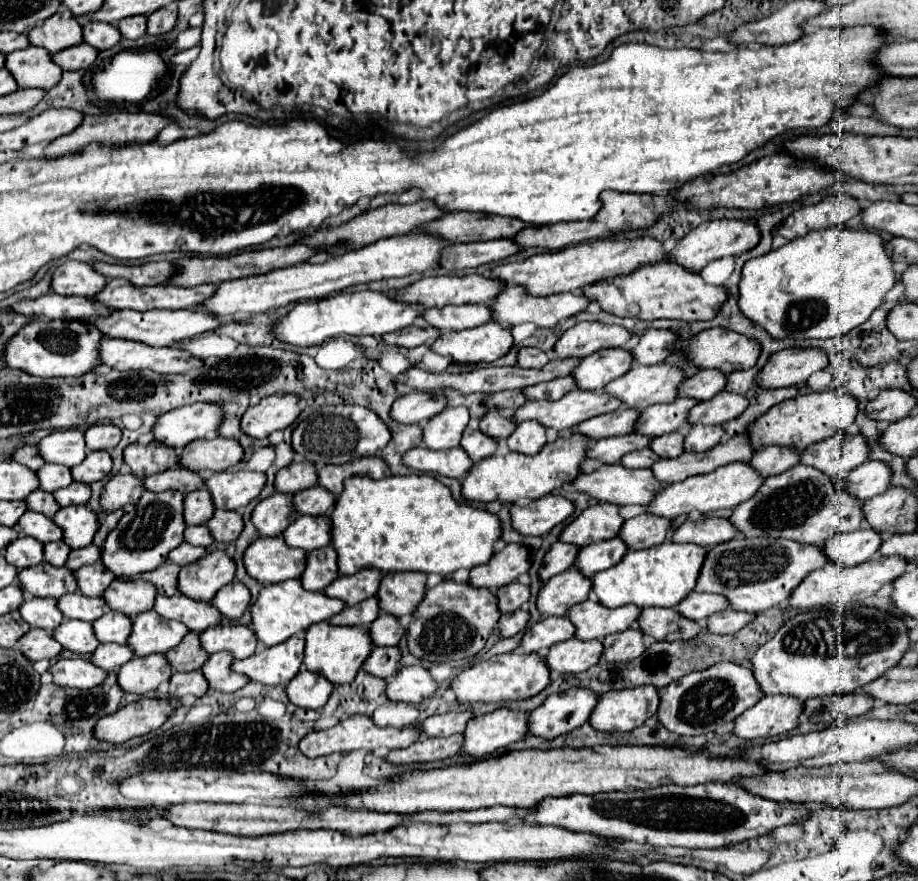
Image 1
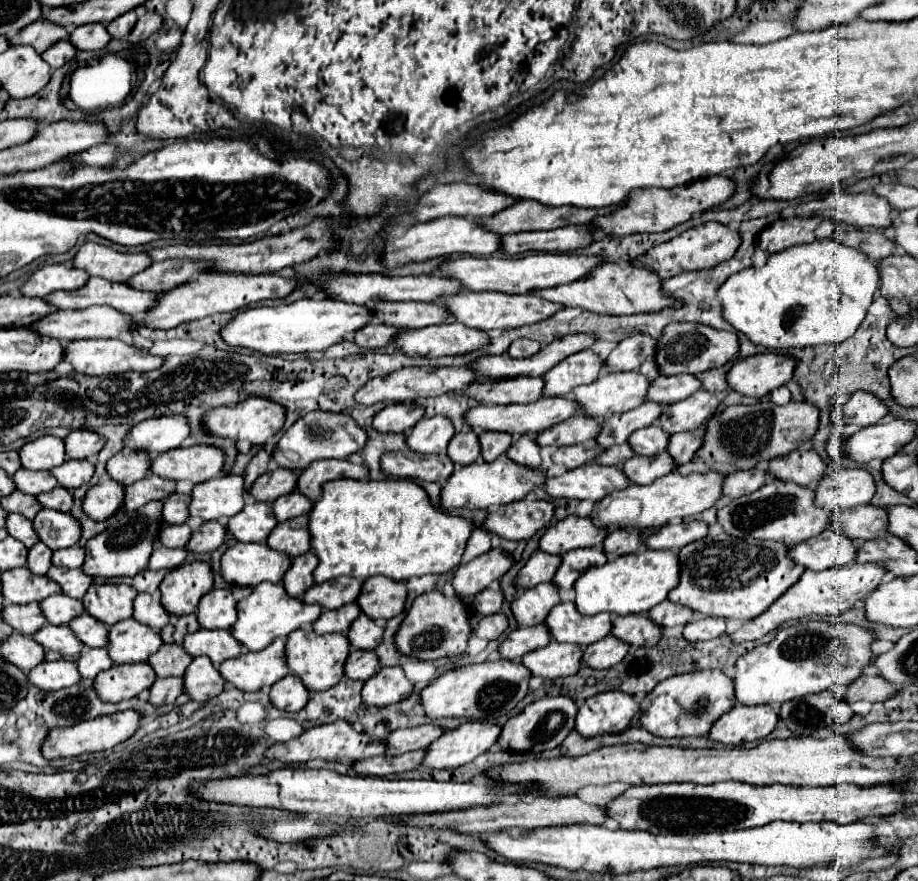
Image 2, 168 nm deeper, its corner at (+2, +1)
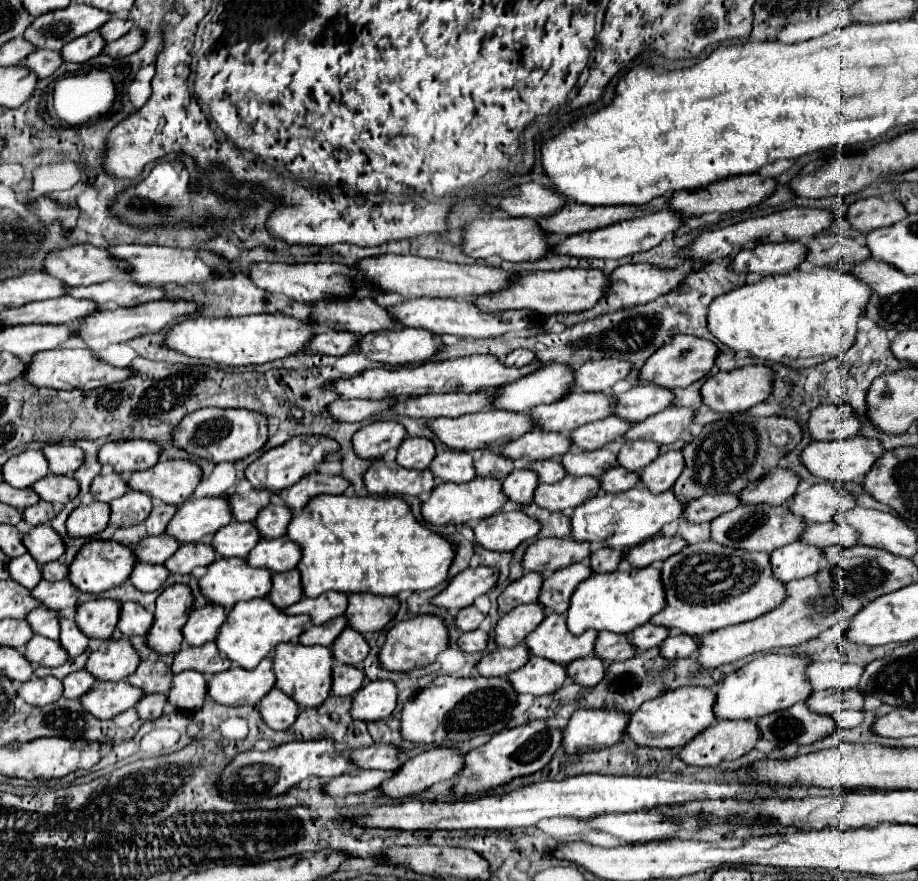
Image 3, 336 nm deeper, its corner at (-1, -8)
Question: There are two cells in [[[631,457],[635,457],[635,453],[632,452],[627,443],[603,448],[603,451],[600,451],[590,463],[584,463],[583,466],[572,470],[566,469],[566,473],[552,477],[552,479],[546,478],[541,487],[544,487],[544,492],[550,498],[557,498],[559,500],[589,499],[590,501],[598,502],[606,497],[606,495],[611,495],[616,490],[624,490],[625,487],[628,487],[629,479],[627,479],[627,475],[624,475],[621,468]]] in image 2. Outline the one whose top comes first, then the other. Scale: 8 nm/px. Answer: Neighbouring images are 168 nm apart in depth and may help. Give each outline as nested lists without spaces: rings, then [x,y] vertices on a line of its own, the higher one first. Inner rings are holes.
[[[623,443],[613,447],[603,448],[603,451],[600,451],[591,462],[598,465],[622,468],[624,463],[631,457],[635,457],[635,453],[632,452],[632,449],[627,443]]]
[[[592,462],[565,472],[552,479],[546,478],[541,485],[550,498],[598,502],[616,490],[624,490],[629,484],[621,468]]]

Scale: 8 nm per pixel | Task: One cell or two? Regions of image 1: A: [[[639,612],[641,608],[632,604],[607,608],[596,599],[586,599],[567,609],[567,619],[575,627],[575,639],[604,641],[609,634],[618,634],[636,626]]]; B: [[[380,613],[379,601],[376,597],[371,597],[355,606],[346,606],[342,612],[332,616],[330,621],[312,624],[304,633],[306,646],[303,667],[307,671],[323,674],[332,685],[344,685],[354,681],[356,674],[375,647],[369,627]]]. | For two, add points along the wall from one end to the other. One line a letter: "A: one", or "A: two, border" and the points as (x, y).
A: one
B: two, border (328, 621), (339, 625), (354, 624), (368, 627)

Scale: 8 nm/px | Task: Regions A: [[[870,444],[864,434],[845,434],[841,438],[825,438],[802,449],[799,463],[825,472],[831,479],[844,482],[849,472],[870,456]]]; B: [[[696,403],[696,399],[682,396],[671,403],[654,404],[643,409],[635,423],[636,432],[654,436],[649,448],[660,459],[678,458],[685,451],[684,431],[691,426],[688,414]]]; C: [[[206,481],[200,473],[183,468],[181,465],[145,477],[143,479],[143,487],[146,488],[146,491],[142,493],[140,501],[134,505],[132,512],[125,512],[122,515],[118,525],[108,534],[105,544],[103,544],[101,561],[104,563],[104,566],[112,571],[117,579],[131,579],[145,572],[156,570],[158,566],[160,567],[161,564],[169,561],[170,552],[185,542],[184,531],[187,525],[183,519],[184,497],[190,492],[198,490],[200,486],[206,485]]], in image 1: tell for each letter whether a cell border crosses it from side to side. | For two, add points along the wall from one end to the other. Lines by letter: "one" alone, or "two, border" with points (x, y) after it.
A: one
B: two, border (683, 431), (669, 431), (654, 437)
C: two, border (146, 491), (177, 490), (184, 495)

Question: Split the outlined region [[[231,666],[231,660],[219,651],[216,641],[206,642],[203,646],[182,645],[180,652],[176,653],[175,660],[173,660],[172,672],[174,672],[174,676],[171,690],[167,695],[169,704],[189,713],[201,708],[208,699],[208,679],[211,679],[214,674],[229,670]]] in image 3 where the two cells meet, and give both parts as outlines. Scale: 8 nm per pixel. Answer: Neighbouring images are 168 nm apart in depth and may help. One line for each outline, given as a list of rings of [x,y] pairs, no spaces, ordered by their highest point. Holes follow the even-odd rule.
[[[206,642],[203,646],[182,645],[179,653],[176,653],[173,660],[172,672],[180,674],[185,670],[201,672],[207,679],[211,679],[214,674],[219,674],[224,670],[229,670],[232,663],[214,642]]]
[[[185,670],[174,674],[167,700],[175,708],[192,713],[208,699],[207,684],[208,679],[201,672]]]

